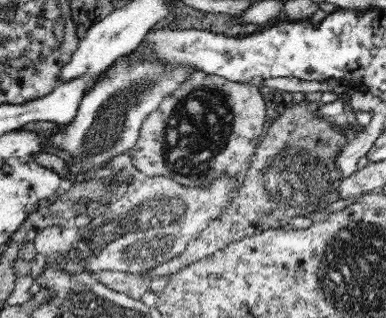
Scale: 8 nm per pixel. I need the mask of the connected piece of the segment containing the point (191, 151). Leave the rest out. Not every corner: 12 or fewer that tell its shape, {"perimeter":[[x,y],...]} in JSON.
{"perimeter":[[196,69],[141,124],[141,178],[209,187],[264,136],[253,82]]}

